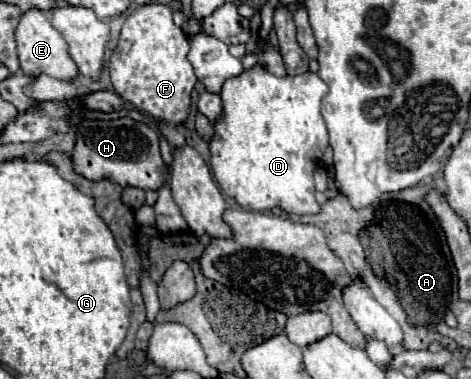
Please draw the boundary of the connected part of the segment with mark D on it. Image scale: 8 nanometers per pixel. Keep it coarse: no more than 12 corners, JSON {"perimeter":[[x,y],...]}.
{"perimeter":[[317,73],[223,83],[211,169],[249,211],[321,211]]}

